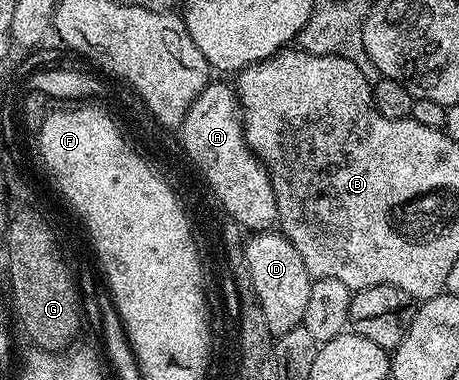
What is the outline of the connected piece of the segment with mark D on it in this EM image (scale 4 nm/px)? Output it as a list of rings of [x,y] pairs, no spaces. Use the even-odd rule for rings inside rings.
[[[258,231],[246,245],[246,261],[250,264],[248,276],[256,287],[258,308],[264,311],[264,323],[275,338],[295,329],[304,319],[308,291],[312,280],[310,272],[300,259],[300,251],[278,231]]]

